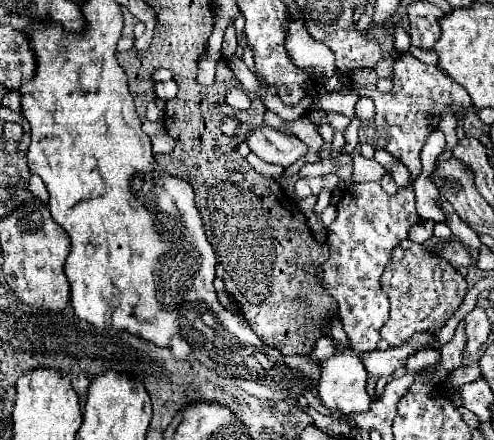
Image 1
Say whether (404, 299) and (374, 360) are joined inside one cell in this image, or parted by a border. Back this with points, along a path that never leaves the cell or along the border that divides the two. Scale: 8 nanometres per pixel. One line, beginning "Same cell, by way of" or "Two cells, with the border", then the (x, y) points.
Two cells, with the border (390, 346), (398, 347), (399, 345), (404, 345), (405, 343), (408, 343), (414, 336), (416, 336), (416, 334), (419, 333), (430, 333), (435, 335)

